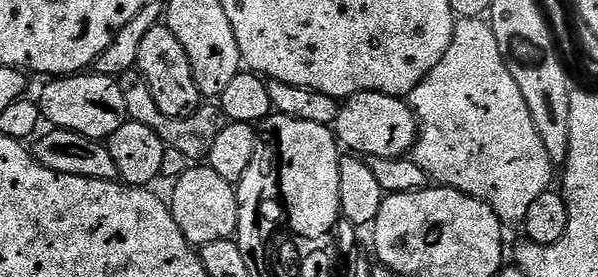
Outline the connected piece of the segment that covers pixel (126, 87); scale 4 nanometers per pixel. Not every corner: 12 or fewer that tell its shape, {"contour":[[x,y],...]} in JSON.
{"contour":[[141,72],[117,77],[129,119],[191,162],[209,157],[228,123],[217,103],[190,116],[156,106]]}

